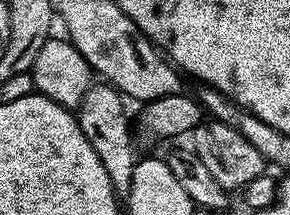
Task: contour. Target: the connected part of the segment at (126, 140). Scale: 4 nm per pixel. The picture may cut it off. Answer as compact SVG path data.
M93 83L86 91L86 99L82 99L79 109L75 110L76 122L82 127L82 135L86 135L86 139L90 139L90 147L98 151L98 159L102 159L102 167L106 167L106 175L110 175L110 183L117 195L126 195L130 191L130 179L138 160L136 145L132 142L134 125L128 122L127 107L124 94L112 85Z

